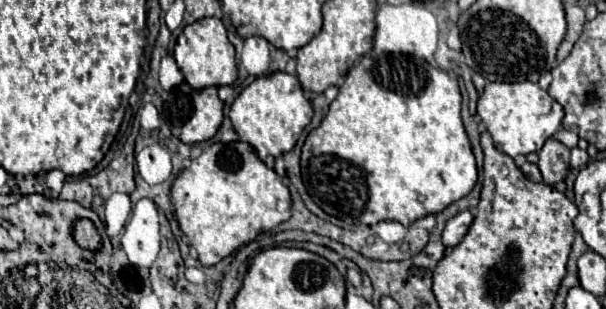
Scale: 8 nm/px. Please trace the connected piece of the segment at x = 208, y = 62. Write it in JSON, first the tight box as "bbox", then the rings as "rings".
{"bbox":[173,17,236,89],"rings":[[[206,17],[184,27],[184,31],[177,38],[173,55],[192,89],[204,89],[210,85],[232,85],[236,81],[234,45],[228,41],[226,29],[216,17]]]}

